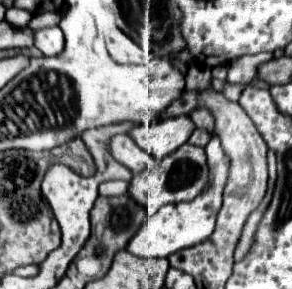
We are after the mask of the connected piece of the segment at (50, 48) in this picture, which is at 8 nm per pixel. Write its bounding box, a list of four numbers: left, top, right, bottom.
[34,26,64,56]

